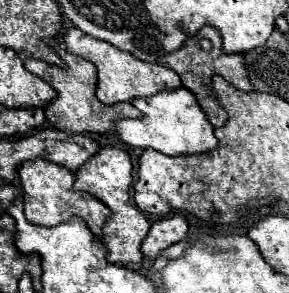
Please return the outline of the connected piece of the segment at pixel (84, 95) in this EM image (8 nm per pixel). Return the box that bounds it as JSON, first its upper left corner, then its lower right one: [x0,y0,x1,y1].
[24,39,142,135]

